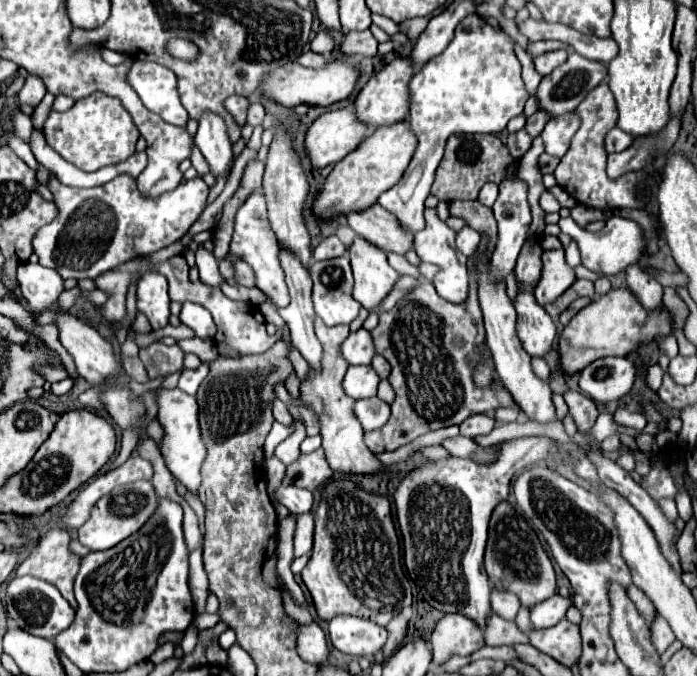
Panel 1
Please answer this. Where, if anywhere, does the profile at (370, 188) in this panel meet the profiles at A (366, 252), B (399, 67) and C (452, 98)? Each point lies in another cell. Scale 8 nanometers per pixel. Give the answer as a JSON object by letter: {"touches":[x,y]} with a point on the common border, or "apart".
{"A":"apart","B":{"touches":[388,126]},"C":{"touches":[408,162]}}

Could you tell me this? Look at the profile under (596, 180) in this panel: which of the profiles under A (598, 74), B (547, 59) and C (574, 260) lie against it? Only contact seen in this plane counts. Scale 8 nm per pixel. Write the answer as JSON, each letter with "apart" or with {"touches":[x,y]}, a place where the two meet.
{"A":{"touches":[589,92]},"B":"apart","C":"apart"}

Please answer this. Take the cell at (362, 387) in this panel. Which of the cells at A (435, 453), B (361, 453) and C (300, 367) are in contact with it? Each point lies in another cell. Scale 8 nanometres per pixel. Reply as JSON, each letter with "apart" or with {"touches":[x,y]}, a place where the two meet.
{"A":"apart","B":{"touches":[343,385]},"C":"apart"}

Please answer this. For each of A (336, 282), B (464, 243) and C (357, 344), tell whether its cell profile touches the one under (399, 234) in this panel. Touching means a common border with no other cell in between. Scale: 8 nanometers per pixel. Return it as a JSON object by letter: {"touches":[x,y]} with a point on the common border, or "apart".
{"A":"apart","B":"apart","C":"apart"}

